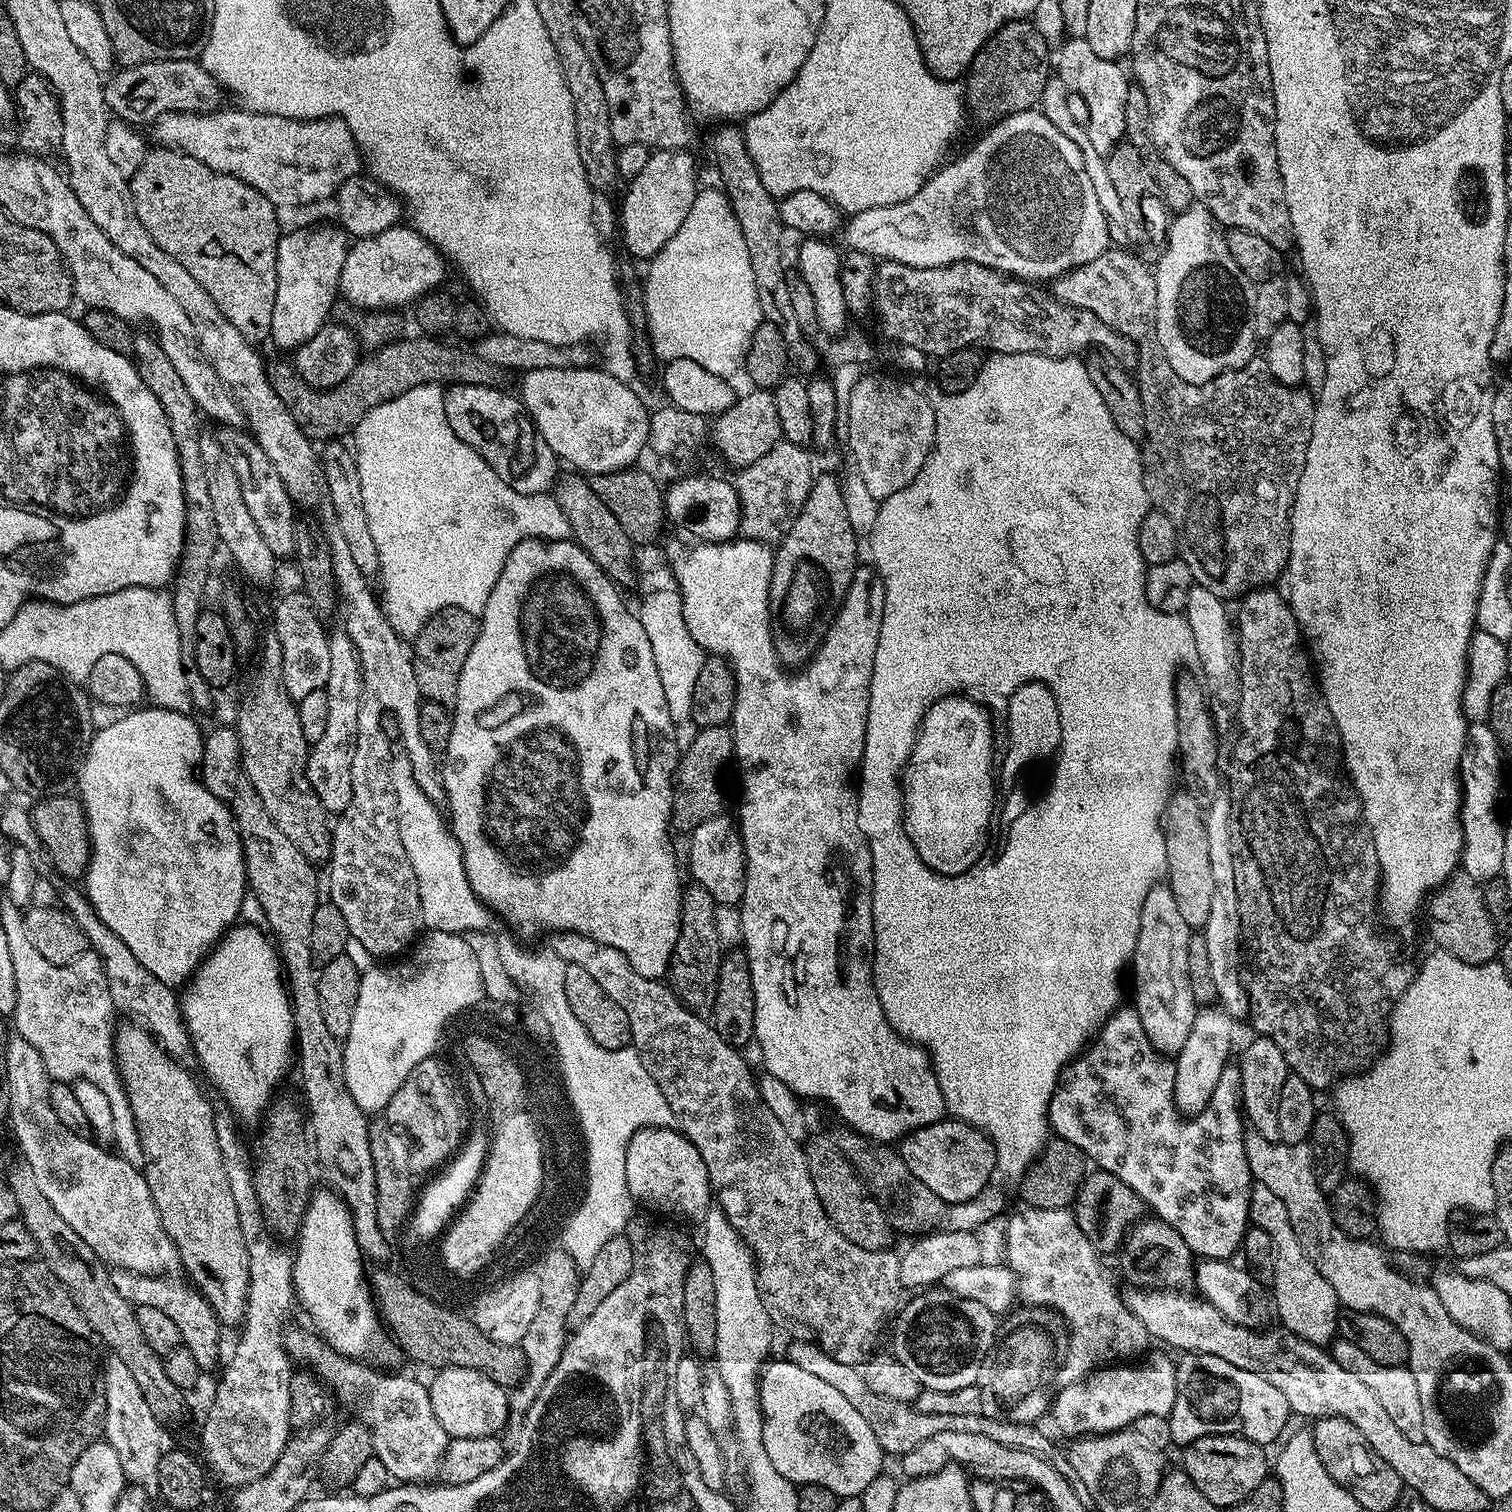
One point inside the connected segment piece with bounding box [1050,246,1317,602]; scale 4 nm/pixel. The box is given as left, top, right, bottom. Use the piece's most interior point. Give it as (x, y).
(1227, 456)

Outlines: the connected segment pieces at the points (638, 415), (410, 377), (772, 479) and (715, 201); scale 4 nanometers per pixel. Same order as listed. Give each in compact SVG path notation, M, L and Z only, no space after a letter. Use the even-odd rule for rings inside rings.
M573 366L570 368L535 368L519 377L518 395L524 403L533 424L540 436L554 450L557 461L573 464L573 469L584 474L617 472L633 467L643 448L649 447L648 422L649 409L644 409L640 396L631 387L631 383L618 380L608 375L607 371L596 366Z
M430 334L416 336L401 338L375 349L367 355L368 358L366 356L357 361L354 370L342 382L327 388L306 383L289 363L271 365L269 380L300 429L312 440L334 440L345 437L346 433L349 435L369 410L378 408L383 403L400 397L406 390L420 385L464 384L493 387L502 382L500 380L503 373L474 350L446 344L440 341L443 339Z
M781 442L775 444L758 462L747 464L735 473L736 493L740 496L740 532L749 540L763 540L775 546L794 526L802 506L808 501L814 471L808 461L807 447Z
M716 186L701 187L694 198L694 206L690 206L690 214L686 214L686 222L682 222L682 226L678 226L678 234L674 234L674 238L670 238L670 242L666 246L662 246L662 250L657 256L651 257L649 264L652 265L648 268L648 277L645 278L644 284L642 283L642 305L644 304L644 312L648 315L648 330L652 334L650 347L659 359L661 356L661 361L690 358L694 362L698 362L698 366L710 370L710 374L732 378L736 371L740 372L744 367L747 350L751 346L762 317L758 306L758 290L754 286L754 270L750 270L750 250L746 250L746 238L742 238L742 226L738 226L738 218L734 218L734 210L723 191L716 196L719 190L720 188ZM724 208L731 208L728 211L728 224L724 224Z

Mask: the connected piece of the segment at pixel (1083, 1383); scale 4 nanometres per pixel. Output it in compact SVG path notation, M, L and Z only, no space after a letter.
M1151 1356L1141 1359L1139 1362L1129 1363L1127 1366L1097 1368L1095 1372L1089 1372L1083 1380L1078 1380L1075 1384L1063 1385L1059 1389L1061 1392L1057 1396L1055 1393L1050 1404L1050 1420L1052 1416L1057 1430L1065 1432L1068 1438L1105 1436L1108 1432L1119 1432L1135 1425L1136 1420L1146 1414L1171 1416L1176 1405L1176 1395L1180 1392L1176 1377L1176 1364L1168 1356Z

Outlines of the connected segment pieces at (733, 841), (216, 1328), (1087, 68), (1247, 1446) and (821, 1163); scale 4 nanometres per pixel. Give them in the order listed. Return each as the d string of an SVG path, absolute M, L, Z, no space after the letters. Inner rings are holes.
M708 814L701 819L700 825L690 834L692 840L688 844L688 868L692 871L692 880L700 884L716 899L717 905L732 904L739 905L744 898L744 883L746 874L744 871L748 868L748 860L744 857L744 843L740 833L739 823L732 820L725 814Z
M112 1268L112 1281L114 1290L126 1298L133 1306L145 1304L154 1306L166 1314L166 1318L174 1321L174 1326L178 1326L178 1334L183 1347L194 1354L194 1362L198 1362L201 1370L208 1370L216 1364L216 1359L220 1356L220 1331L222 1325L217 1320L212 1307L206 1302L206 1298L191 1283L180 1278L169 1278L163 1276L143 1276L140 1272L131 1272L125 1268ZM184 1283L184 1284L183 1284Z
M1068 38L1065 41L1060 48L1060 57L1057 55L1054 60L1055 75L1068 87L1069 93L1077 101L1080 99L1084 103L1084 108L1088 111L1086 127L1090 134L1090 143L1093 144L1094 150L1098 150L1101 158L1107 157L1108 153L1116 149L1116 145L1125 139L1129 73L1125 69L1124 73L1117 61L1094 54L1090 42L1086 42L1083 38Z
M1207 1436L1198 1438L1183 1449L1182 1470L1190 1474L1194 1486L1214 1502L1218 1510L1226 1510L1246 1498L1250 1498L1258 1486L1270 1476L1270 1456L1261 1445L1247 1440L1245 1436Z
M831 1135L814 1136L803 1145L806 1170L810 1170L810 1182L814 1182L818 1202L822 1202L822 1210L826 1210L826 1214L832 1219L832 1225L850 1242L866 1250L883 1252L891 1249L894 1229L875 1200L866 1194L864 1181L856 1173L854 1166L841 1154L838 1146L834 1146Z

